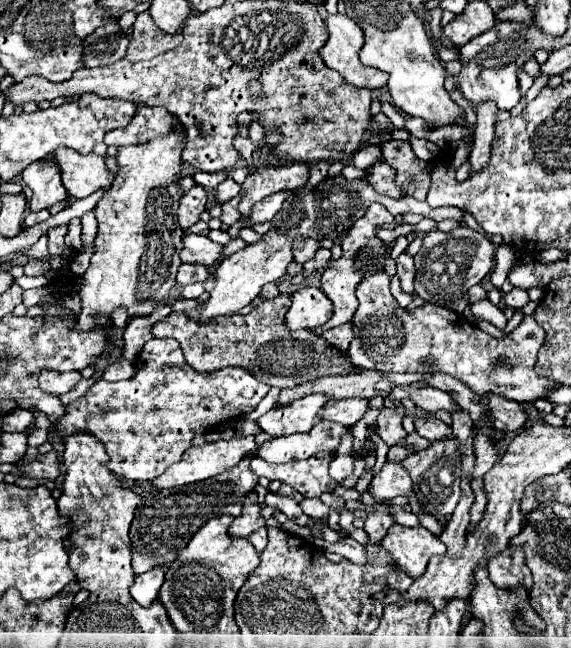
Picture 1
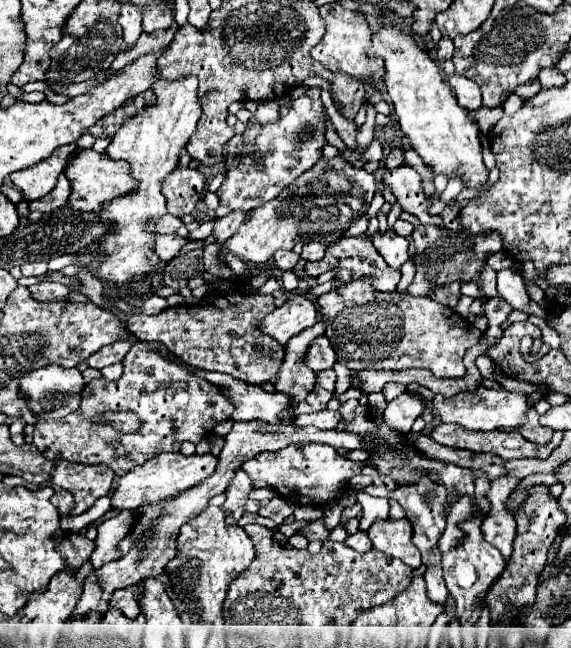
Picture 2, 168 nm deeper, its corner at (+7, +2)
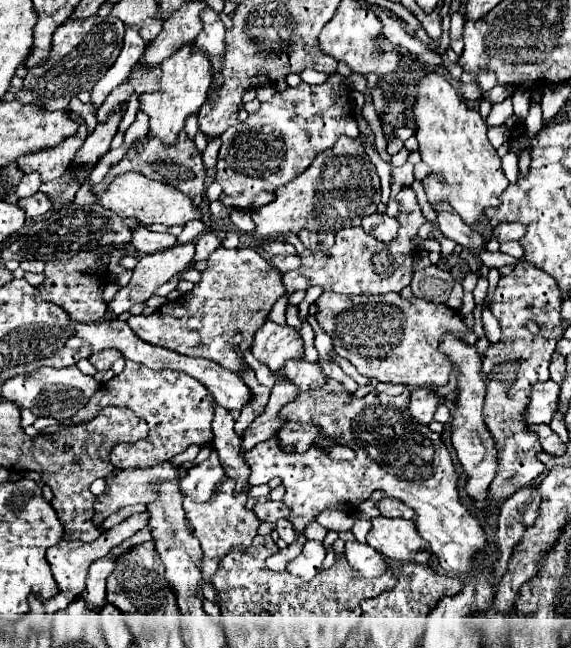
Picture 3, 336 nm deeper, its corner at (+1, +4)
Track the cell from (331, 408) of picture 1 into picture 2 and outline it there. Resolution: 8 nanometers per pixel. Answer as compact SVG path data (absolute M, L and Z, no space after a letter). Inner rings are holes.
M320 410L320 412L312 412L312 414L302 414L296 418L296 426L316 426L322 430L334 428L338 426L338 422L342 422L342 414L338 410Z

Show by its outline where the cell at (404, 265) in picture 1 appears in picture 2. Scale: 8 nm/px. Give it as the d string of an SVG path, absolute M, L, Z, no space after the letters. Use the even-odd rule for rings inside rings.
M386 230L386 234L376 232L372 238L376 250L380 252L380 256L388 262L390 268L400 270L402 264L410 258L408 256L408 240L398 236L394 230Z

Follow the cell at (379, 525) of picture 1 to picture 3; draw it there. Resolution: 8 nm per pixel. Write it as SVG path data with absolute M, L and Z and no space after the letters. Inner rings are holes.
M346 542L346 560L358 572L358 578L376 578L388 570L388 562L380 552L360 542Z

